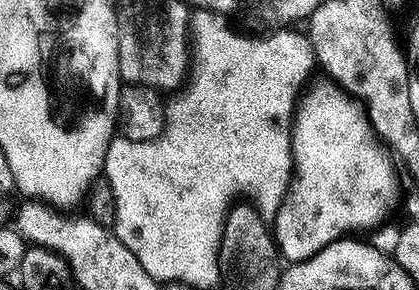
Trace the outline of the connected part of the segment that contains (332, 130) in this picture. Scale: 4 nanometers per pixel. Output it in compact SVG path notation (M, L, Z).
M323 79L311 85L312 97L309 100L299 101L293 123L294 175L274 217L276 247L288 262L310 258L345 234L359 233L356 232L359 228L375 230L381 227L400 200L400 176L396 173L396 164L380 145L365 105L331 79Z

